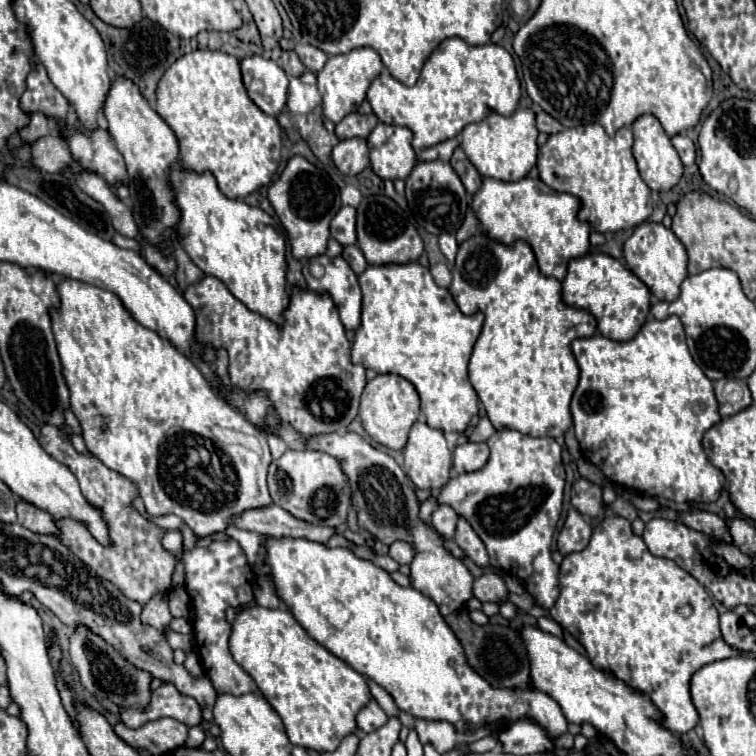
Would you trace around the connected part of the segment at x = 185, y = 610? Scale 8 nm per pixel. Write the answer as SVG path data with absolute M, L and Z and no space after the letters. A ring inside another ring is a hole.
M182 586L172 590L168 598L170 598L170 612L174 618L184 618L190 614L190 598Z

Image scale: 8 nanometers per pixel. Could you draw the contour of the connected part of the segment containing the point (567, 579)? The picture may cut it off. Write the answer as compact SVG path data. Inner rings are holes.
M620 516L602 520L582 552L564 556L560 564L560 596L550 608L550 616L586 648L590 662L598 670L604 670L632 690L646 694L658 708L662 726L676 736L690 732L698 724L698 712L688 690L692 674L710 662L736 656L736 652L722 640L718 610L706 588L676 562L650 554L642 538L632 534L630 522ZM684 604L692 606L690 616L678 612Z

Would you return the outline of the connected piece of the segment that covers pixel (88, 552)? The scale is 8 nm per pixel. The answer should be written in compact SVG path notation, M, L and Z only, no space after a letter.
M54 426L42 428L40 444L52 458L60 460L62 464L66 464L72 470L72 474L80 482L80 490L82 490L84 498L102 510L102 516L108 522L110 538L112 538L112 548L104 548L90 536L90 532L86 530L84 524L74 522L74 520L60 520L56 524L62 530L62 544L68 546L98 576L110 580L130 600L146 604L156 592L168 592L176 560L160 544L162 528L154 526L152 522L142 518L132 508L132 498L138 494L136 486L130 480L122 478L118 472L106 468L96 456L78 454L74 450L74 446L70 444L70 440L66 440L66 436L62 436L60 430Z

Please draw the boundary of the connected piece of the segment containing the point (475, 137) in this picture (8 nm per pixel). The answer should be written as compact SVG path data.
M518 108L512 116L500 116L496 112L490 112L484 120L468 124L460 136L460 146L464 148L468 160L478 168L480 176L516 182L522 180L538 160L538 130L536 114L532 108Z

